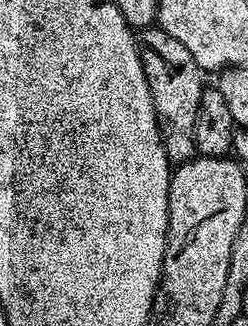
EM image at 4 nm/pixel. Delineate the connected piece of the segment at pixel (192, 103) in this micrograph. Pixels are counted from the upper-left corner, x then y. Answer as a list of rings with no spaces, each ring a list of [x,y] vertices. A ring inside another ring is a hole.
[[[159,26],[142,27],[139,31],[139,46],[143,73],[151,89],[151,101],[155,105],[157,124],[161,130],[161,140],[170,164],[180,165],[197,155],[195,145],[195,117],[199,113],[201,94],[207,83],[203,81],[203,72],[195,65],[195,57],[187,53],[186,47],[179,45],[171,33]]]

